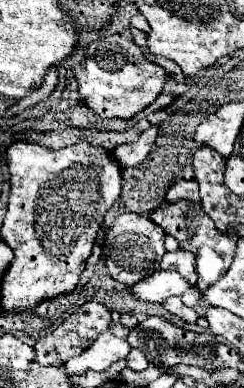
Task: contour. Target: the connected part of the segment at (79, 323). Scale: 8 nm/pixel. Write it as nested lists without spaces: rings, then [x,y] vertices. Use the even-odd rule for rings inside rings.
[[[89,301],[85,303],[77,313],[69,315],[63,319],[63,323],[59,327],[55,327],[49,335],[41,337],[35,343],[35,353],[37,353],[37,363],[41,365],[65,365],[71,357],[81,355],[81,351],[89,349],[93,345],[93,341],[97,339],[97,335],[101,335],[101,331],[105,331],[111,323],[111,313],[107,311],[105,305]]]

